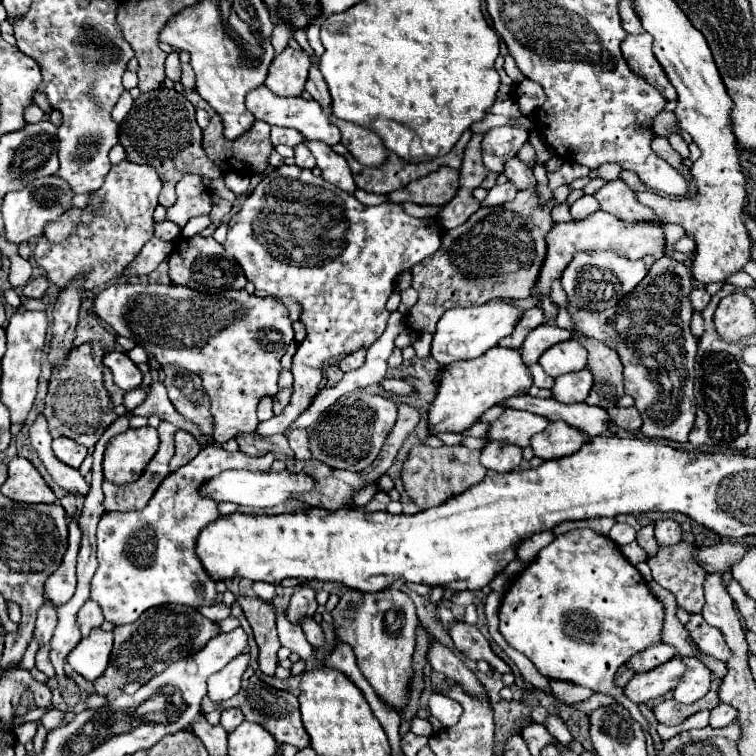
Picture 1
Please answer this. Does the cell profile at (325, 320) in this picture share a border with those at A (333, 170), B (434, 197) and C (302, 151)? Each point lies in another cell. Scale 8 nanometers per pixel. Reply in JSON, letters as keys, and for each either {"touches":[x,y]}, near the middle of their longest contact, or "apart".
{"A":{"touches":[335,185]},"B":{"touches":[394,202]},"C":{"touches":[302,168]}}

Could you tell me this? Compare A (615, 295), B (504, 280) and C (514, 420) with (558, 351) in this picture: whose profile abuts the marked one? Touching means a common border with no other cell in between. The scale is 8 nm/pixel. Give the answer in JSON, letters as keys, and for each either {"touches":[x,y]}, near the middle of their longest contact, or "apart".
{"A":"apart","B":"apart","C":"apart"}

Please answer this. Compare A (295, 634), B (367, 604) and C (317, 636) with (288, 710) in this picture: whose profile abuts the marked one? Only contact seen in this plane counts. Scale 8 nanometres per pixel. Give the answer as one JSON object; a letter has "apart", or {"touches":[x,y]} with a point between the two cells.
{"A":"apart","B":"apart","C":"apart"}

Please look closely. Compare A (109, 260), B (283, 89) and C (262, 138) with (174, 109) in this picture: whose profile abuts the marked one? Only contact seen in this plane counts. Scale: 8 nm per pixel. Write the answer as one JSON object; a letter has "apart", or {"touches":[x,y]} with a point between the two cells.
{"A":{"touches":[155,172]},"B":"apart","C":{"touches":[207,155]}}

